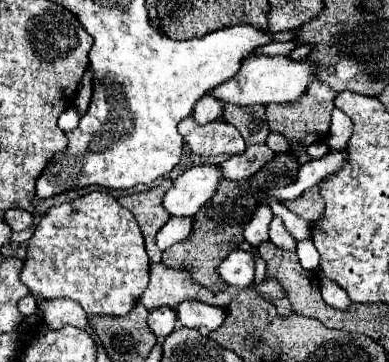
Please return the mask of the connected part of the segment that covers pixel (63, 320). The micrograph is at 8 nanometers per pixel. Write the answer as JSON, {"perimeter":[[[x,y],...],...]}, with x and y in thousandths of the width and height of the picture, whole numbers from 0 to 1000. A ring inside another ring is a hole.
{"perimeter":[[[141,826],[141,831],[103,831],[98,851],[111,865],[105,903],[121,909],[157,909],[167,898],[193,898],[203,909],[224,903],[224,865],[203,837],[183,826]]]}

